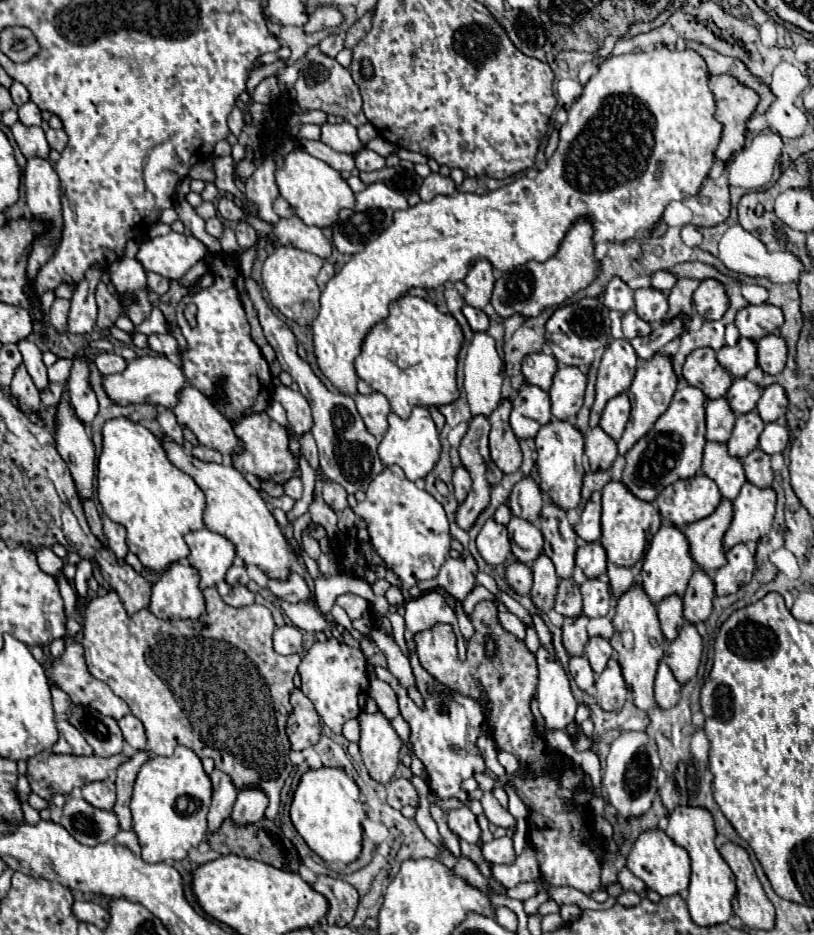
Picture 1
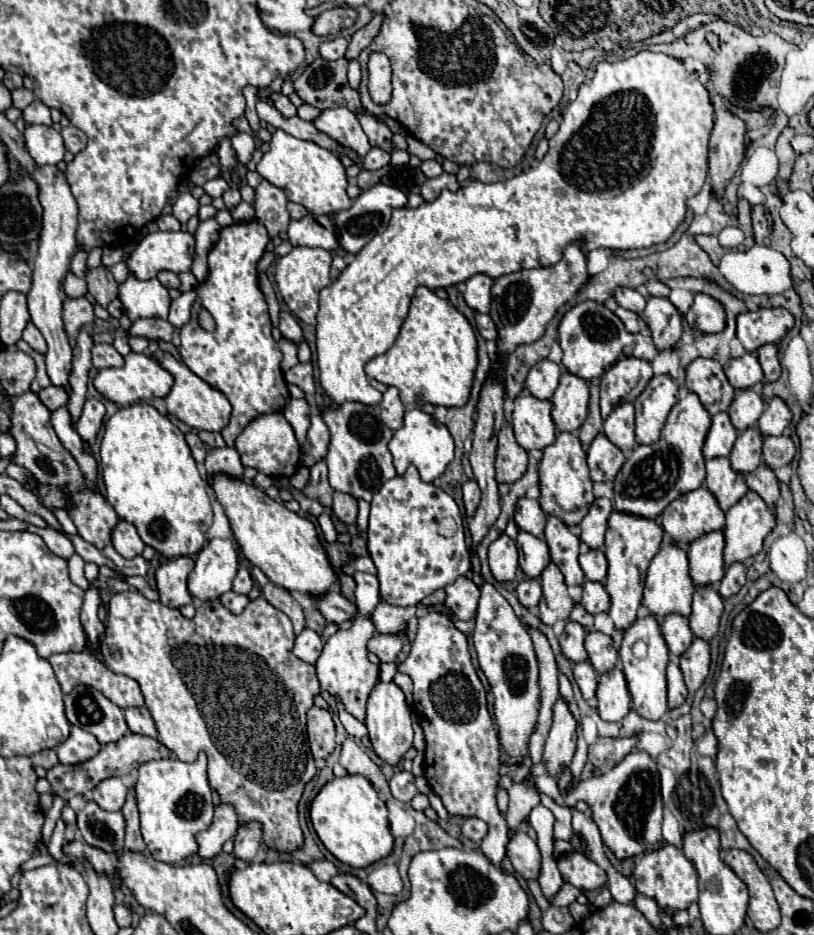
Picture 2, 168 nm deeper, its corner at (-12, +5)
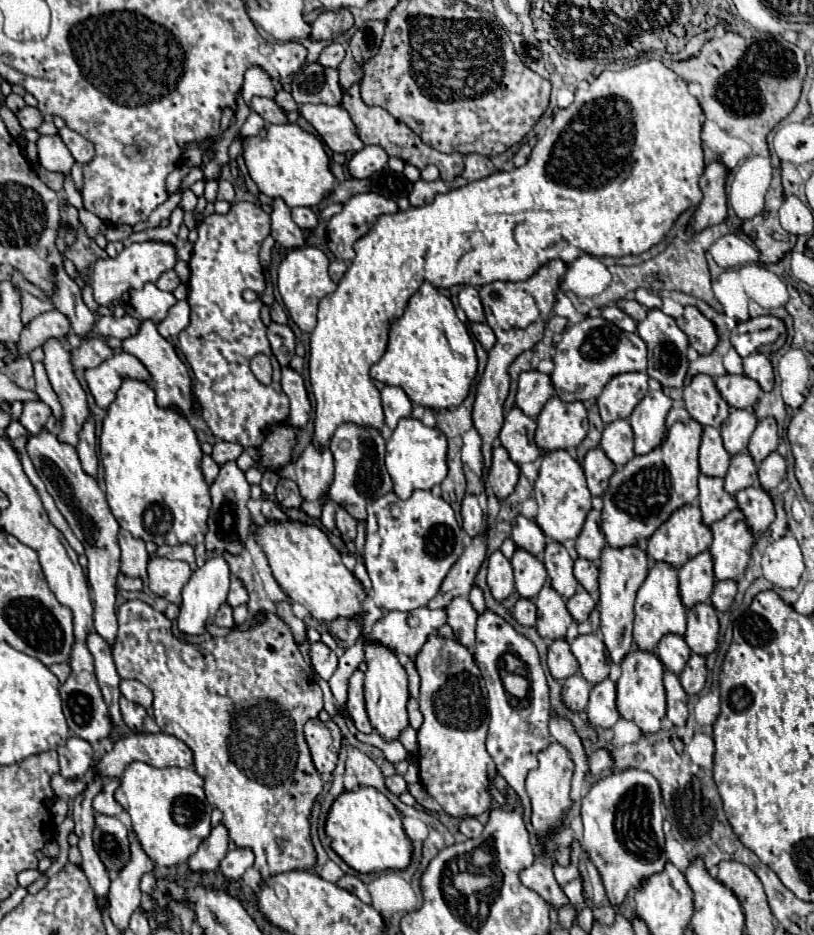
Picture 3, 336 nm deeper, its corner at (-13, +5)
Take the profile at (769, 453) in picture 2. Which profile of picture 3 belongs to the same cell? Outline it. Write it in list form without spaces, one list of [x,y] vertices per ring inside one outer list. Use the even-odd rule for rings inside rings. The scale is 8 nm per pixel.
[[[777,450],[771,452],[767,458],[761,460],[759,464],[759,482],[761,486],[771,492],[773,488],[777,488],[777,484],[785,478],[785,470],[787,470],[787,460],[785,456],[781,456]]]

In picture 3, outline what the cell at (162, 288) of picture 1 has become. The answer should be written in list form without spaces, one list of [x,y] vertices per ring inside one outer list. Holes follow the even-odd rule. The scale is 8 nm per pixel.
[[[167,270],[167,272],[161,274],[161,278],[157,280],[157,286],[159,286],[161,290],[167,290],[167,292],[173,292],[179,284],[181,284],[181,282],[179,282],[175,270]]]

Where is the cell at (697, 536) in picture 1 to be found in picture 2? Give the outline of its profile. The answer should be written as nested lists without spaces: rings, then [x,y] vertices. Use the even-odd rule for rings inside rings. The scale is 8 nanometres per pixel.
[[[718,532],[704,534],[688,546],[688,566],[694,586],[716,586],[724,576],[724,536]]]

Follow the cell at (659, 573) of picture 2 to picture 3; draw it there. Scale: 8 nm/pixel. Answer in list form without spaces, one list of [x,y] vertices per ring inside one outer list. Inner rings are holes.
[[[655,562],[649,568],[649,574],[643,582],[643,586],[637,592],[637,600],[635,600],[635,630],[633,630],[633,640],[637,642],[637,646],[641,650],[647,652],[655,652],[655,646],[659,644],[659,640],[669,634],[685,634],[685,626],[687,626],[687,608],[679,596],[679,578],[677,578],[677,570],[673,566],[669,566],[667,562]]]

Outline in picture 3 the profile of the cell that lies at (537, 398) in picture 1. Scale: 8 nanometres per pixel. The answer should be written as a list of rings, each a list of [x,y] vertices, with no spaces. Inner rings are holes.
[[[513,406],[511,412],[505,414],[505,424],[501,428],[499,440],[507,448],[515,464],[535,462],[541,456],[541,450],[537,450],[537,444],[533,442],[535,428],[537,428],[537,422],[527,414],[521,414],[517,406]]]

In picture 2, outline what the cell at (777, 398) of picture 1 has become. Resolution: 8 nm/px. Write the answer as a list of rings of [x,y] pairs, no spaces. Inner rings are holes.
[[[772,398],[766,404],[766,410],[758,420],[758,430],[764,438],[780,436],[784,432],[784,428],[790,424],[790,420],[792,420],[792,414],[790,414],[788,406],[780,398]]]

